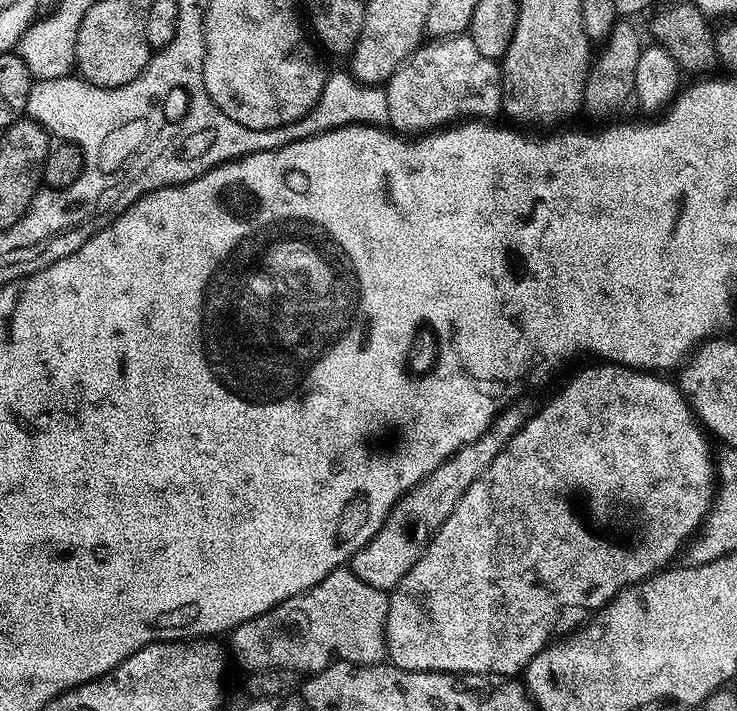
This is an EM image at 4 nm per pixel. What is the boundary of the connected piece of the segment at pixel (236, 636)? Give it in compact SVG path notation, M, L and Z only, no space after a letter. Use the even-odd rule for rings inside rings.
M351 567L335 568L320 584L314 585L297 596L291 596L278 606L242 622L230 633L232 656L236 664L244 668L245 673L266 670L267 668L285 668L297 674L315 674L328 668L337 660L342 664L382 664L388 654L386 642L386 618L388 617L388 592L374 586L366 586L362 578L353 574Z

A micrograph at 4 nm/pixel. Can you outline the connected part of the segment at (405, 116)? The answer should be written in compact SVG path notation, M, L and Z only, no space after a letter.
M467 34L436 38L431 42L421 43L405 60L404 65L389 78L386 85L386 102L390 102L388 124L400 134L427 134L465 118L496 118L502 112L500 66L495 60L482 58L482 54L478 54L478 49Z

